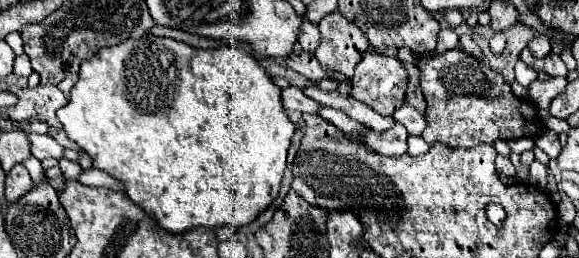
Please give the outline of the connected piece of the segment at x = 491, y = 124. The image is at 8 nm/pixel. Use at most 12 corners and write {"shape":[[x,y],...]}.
{"shape":[[462,48],[422,60],[422,138],[532,138],[536,106]]}

